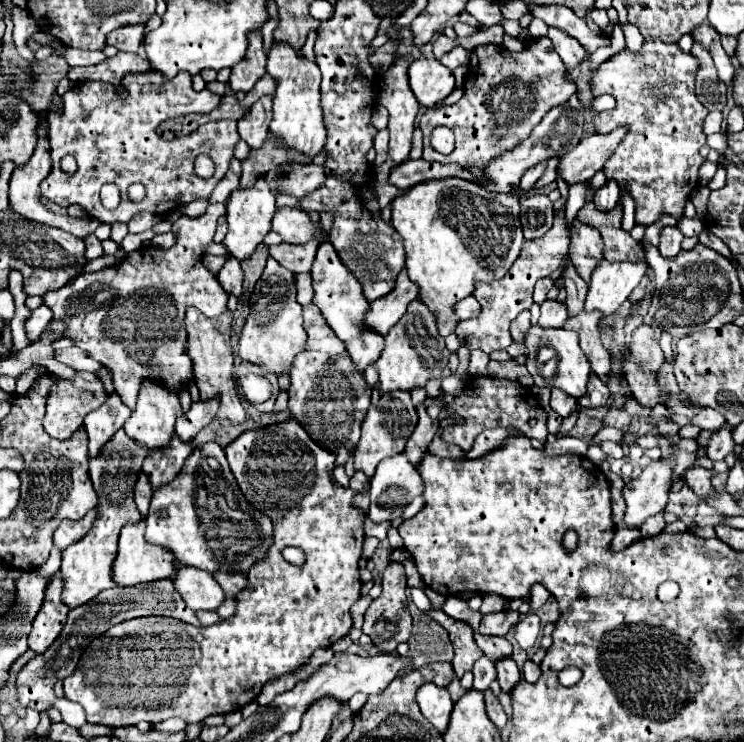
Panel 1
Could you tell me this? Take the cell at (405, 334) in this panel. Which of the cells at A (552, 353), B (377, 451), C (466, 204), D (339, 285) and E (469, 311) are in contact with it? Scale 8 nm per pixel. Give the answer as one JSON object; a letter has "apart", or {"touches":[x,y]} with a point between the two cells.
{"A":"apart","B":{"touches":[396,390]},"C":{"touches":[432,315]},"D":{"touches":[381,351]},"E":"apart"}

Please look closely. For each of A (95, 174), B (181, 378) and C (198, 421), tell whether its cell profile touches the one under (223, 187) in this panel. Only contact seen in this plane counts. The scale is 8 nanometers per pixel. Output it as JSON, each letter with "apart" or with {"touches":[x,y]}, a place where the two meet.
{"A":{"touches":[221,179]},"B":{"touches":[217,203]},"C":"apart"}

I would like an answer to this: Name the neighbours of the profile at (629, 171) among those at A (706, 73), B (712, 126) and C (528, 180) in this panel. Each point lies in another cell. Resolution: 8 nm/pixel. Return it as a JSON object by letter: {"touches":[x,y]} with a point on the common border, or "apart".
{"A":{"touches":[694,82]},"B":{"touches":[703,123]},"C":"apart"}

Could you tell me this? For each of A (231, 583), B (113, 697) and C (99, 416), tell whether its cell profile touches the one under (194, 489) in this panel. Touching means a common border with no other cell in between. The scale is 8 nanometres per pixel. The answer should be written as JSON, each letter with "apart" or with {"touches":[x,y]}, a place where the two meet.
{"A":{"touches":[229,572]},"B":{"touches":[253,504]},"C":"apart"}

